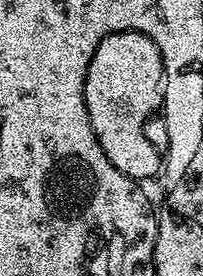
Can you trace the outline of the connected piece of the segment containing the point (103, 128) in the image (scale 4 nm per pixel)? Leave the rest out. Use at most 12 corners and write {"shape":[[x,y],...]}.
{"shape":[[145,33],[102,39],[84,102],[103,152],[137,183],[161,172],[144,124],[164,105],[164,60]]}

